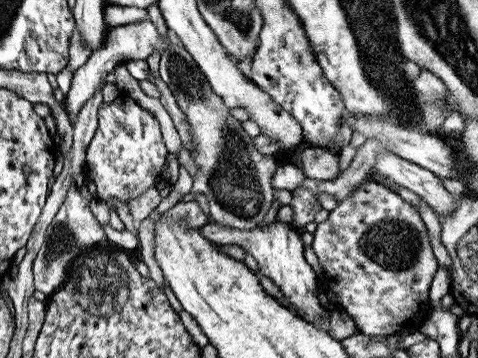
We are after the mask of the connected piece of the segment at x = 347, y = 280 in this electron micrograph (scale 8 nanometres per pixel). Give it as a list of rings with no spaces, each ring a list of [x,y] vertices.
[[[364,182],[348,198],[344,198],[330,214],[326,222],[320,222],[314,230],[312,250],[324,268],[322,286],[332,294],[338,310],[348,314],[356,322],[356,330],[368,336],[388,338],[398,332],[416,332],[428,320],[430,284],[436,274],[436,258],[430,246],[426,228],[418,216],[418,208],[402,200],[394,190],[376,182]]]

